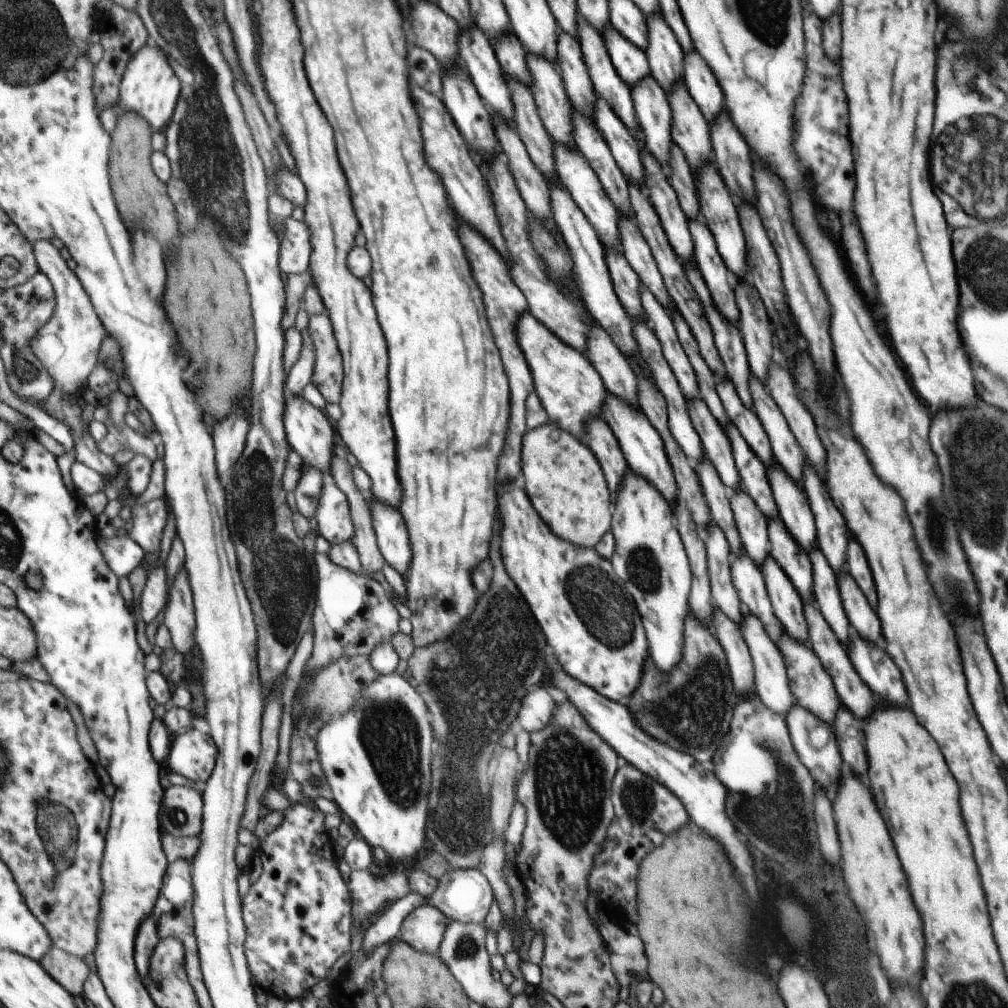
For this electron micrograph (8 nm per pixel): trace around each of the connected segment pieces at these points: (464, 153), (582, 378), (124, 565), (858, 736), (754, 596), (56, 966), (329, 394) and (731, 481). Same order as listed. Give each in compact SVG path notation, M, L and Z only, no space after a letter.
M413 86L413 100L417 102L417 110L421 110L421 128L425 138L425 154L429 158L429 164L441 174L445 188L449 190L449 198L453 206L457 208L457 214L471 222L477 230L483 230L487 238L497 247L497 250L508 260L509 249L506 245L506 238L503 234L499 217L496 213L496 206L492 199L492 192L489 188L486 176L482 168L475 162L478 159L471 156L473 150L469 150L468 142L463 138L464 134L459 132L455 120L451 122L451 114L445 108L444 99L438 95L429 94L421 90L421 86Z
M527 310L521 313L516 320L515 326L516 341L523 351L524 358L527 360L528 369L532 373L532 381L535 383L535 394L547 413L548 420L556 422L562 429L569 431L577 438L584 436L584 422L589 417L597 417L600 414L600 406L603 405L604 398L607 396L607 388L600 377L599 372L587 359L587 356L567 343L561 341L543 323L539 322Z
M97 534L97 544L117 576L129 576L145 560L146 550L131 536L105 538Z
M839 704L831 726L843 764L847 764L849 772L853 774L865 772L867 768L865 754L863 754L865 722L861 722L861 719L853 716L849 710Z
M743 550L737 556L731 555L730 558L732 585L741 606L762 622L766 633L776 646L776 640L783 630L772 611L759 566Z
M53 946L40 963L71 994L85 994L85 985L90 977L91 968L83 958Z
M328 313L311 315L308 330L316 352L312 383L329 403L340 404L344 392L344 356L332 318Z
M700 397L686 400L686 409L692 427L700 437L703 456L714 464L728 492L739 489L738 472L734 465L730 442L724 430L713 418L707 405Z

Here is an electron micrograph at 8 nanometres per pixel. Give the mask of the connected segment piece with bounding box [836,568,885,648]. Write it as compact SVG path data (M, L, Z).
M839 571L836 574L836 581L839 596L842 602L842 609L845 618L849 621L852 632L859 632L861 638L885 648L885 640L881 638L881 628L875 612L869 608L867 600L863 598L861 590L857 588L855 581L846 571Z

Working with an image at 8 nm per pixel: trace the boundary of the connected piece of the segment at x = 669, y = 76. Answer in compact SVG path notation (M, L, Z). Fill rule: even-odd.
M659 13L644 17L646 22L646 53L650 75L663 90L669 90L679 79L682 81L684 52L675 35Z

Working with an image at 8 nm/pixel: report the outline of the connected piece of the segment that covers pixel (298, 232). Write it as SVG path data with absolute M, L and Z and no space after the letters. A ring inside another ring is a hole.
M289 217L283 221L284 238L280 246L280 269L285 274L305 275L312 259L311 233L308 224Z

